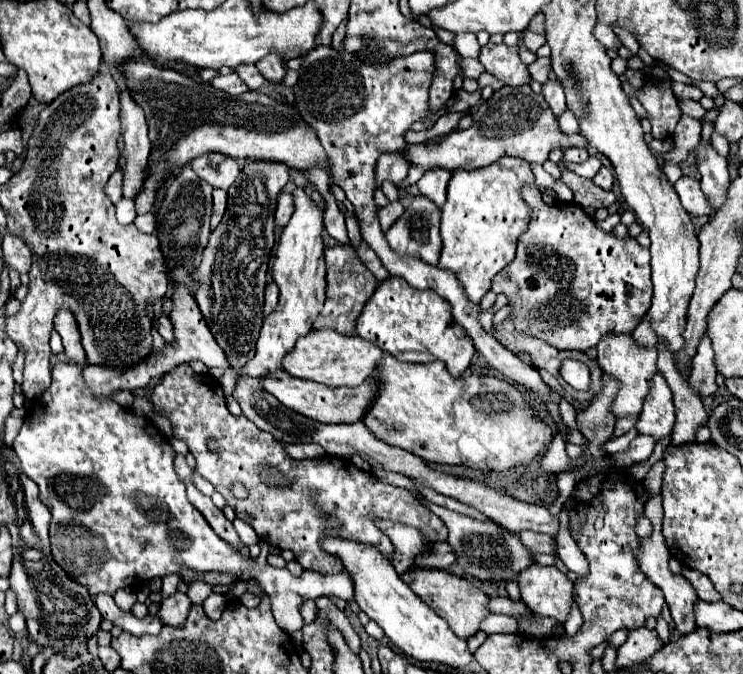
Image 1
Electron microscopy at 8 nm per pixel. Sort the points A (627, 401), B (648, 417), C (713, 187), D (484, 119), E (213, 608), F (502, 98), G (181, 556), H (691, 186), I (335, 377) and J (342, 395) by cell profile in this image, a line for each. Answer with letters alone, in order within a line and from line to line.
A
B
C
D F
E
G
H
I
J

